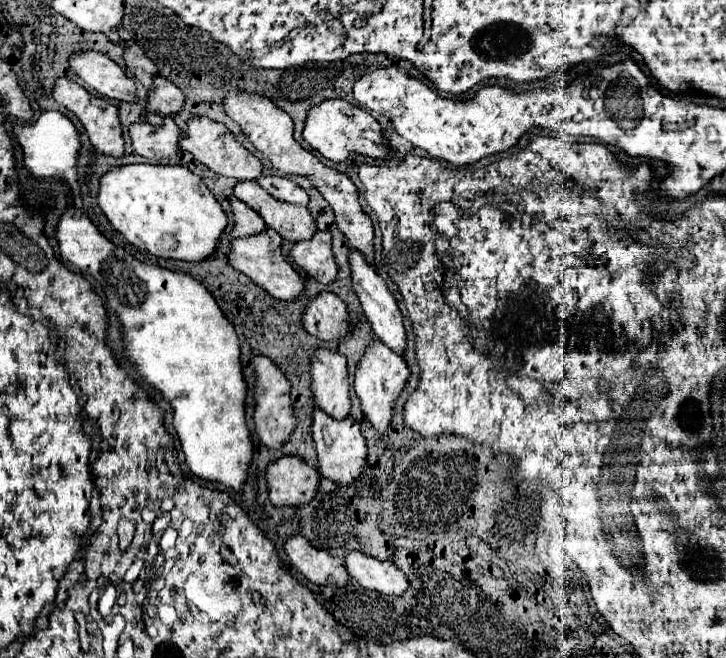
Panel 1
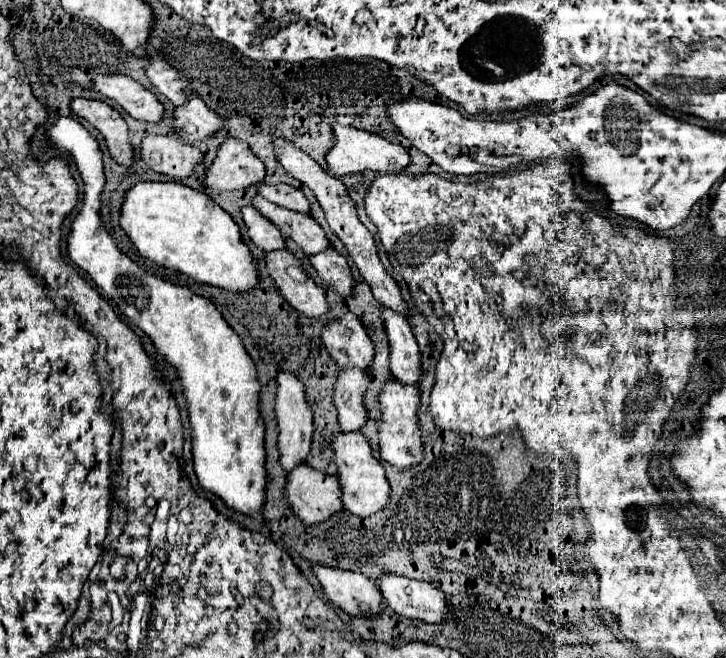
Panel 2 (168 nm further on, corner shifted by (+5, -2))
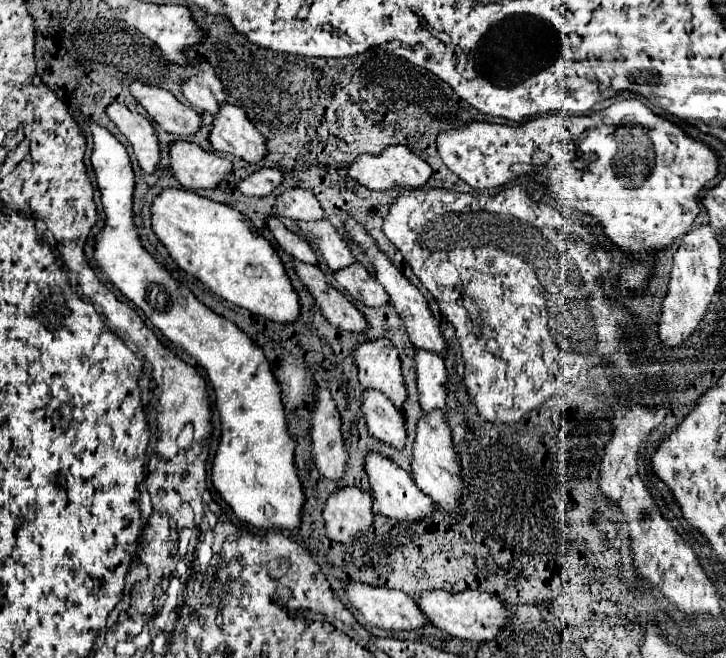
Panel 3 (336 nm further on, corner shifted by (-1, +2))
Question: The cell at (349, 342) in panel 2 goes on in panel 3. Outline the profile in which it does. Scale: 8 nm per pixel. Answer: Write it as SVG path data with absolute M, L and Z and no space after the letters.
M388 339L362 343L354 349L358 377L364 389L380 389L396 409L402 411L406 401L406 385L400 369L396 347Z

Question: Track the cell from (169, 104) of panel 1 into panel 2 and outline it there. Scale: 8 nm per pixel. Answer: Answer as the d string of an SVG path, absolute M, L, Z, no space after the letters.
M190 93L186 105L176 107L174 111L176 135L190 143L204 139L206 135L218 131L222 125L224 125L222 119L214 111L210 111L204 105L204 101L194 93Z

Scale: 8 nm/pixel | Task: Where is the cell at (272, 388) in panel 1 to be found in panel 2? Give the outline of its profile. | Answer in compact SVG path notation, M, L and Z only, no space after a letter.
M278 371L276 375L276 407L274 407L274 421L278 431L278 453L280 453L280 465L288 471L294 469L298 463L304 463L304 457L310 453L310 441L312 441L312 411L306 403L304 387L302 383L288 371Z

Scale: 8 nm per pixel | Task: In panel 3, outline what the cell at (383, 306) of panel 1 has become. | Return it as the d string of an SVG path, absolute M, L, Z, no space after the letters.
M416 351L416 375L420 389L420 405L424 413L440 409L446 413L446 379L444 361L428 351Z

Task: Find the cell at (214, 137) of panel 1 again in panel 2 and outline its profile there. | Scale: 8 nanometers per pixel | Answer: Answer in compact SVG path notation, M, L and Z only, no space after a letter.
M226 137L206 171L206 185L214 191L234 191L262 183L266 171L262 161L250 153L244 141Z

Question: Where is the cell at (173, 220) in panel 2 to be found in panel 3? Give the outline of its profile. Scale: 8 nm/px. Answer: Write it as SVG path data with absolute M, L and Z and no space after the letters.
M164 189L152 203L152 227L170 251L176 265L188 275L202 281L212 293L280 325L290 325L300 317L300 299L290 283L290 277L286 275L282 259L278 257L272 243L264 239L254 223L240 211L200 197L188 189Z

